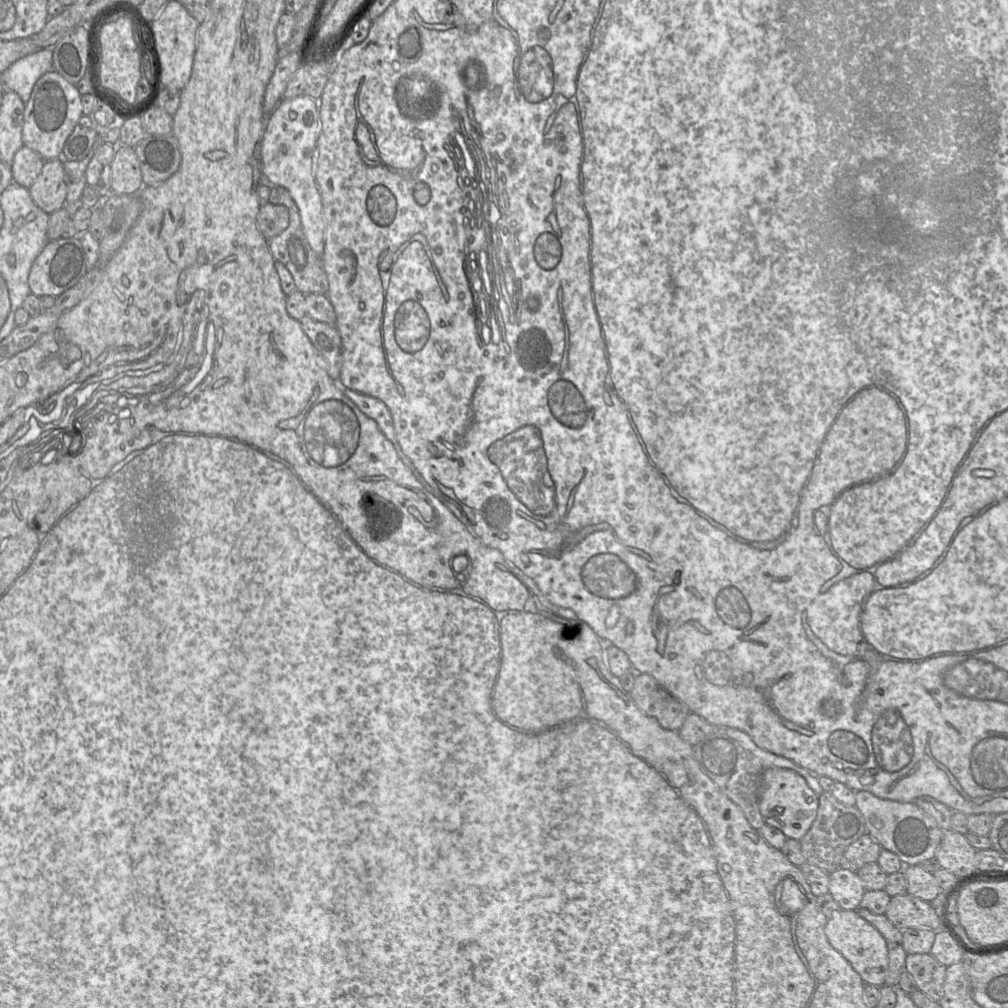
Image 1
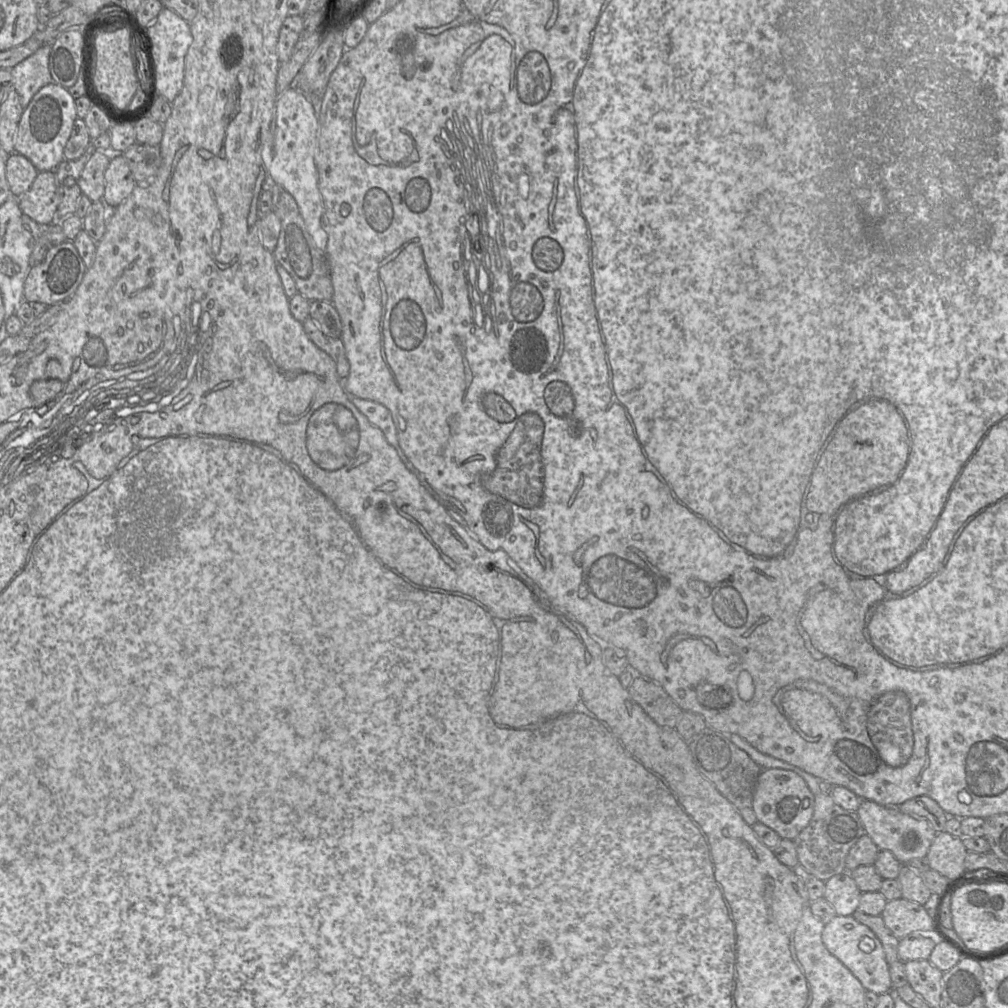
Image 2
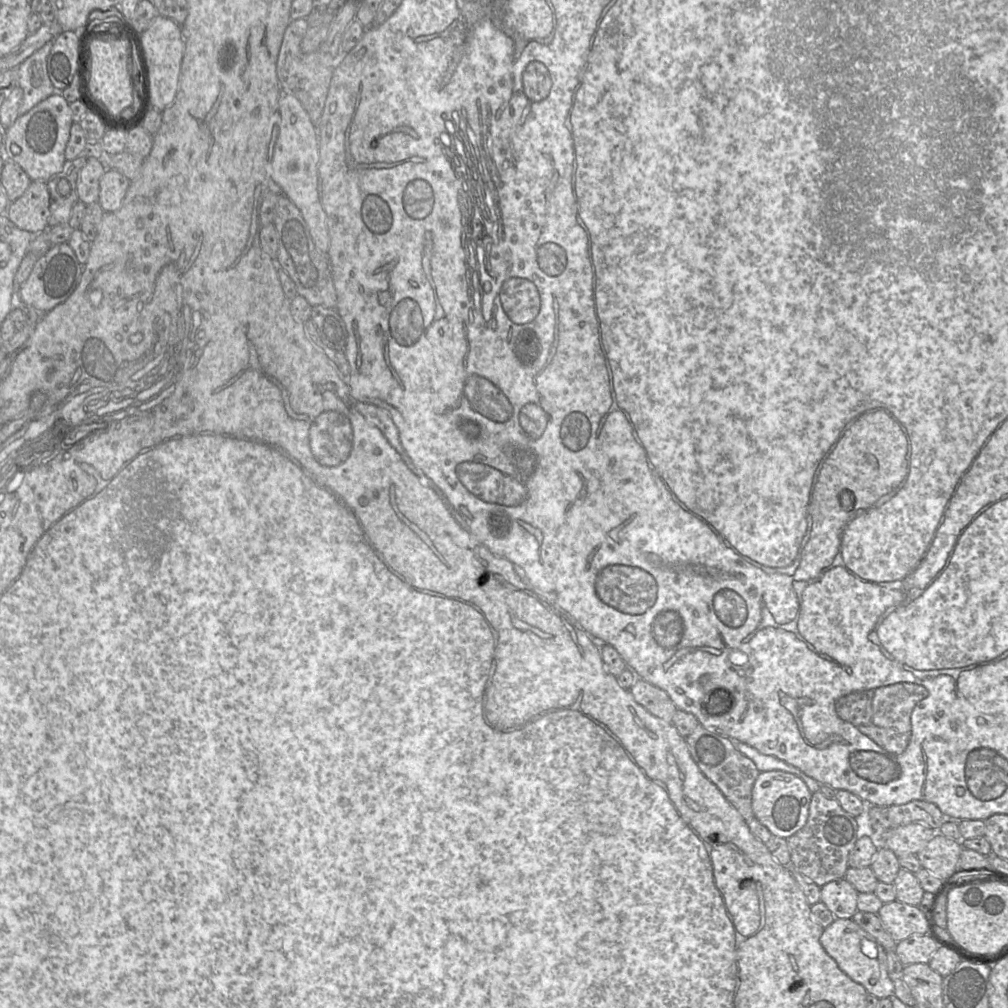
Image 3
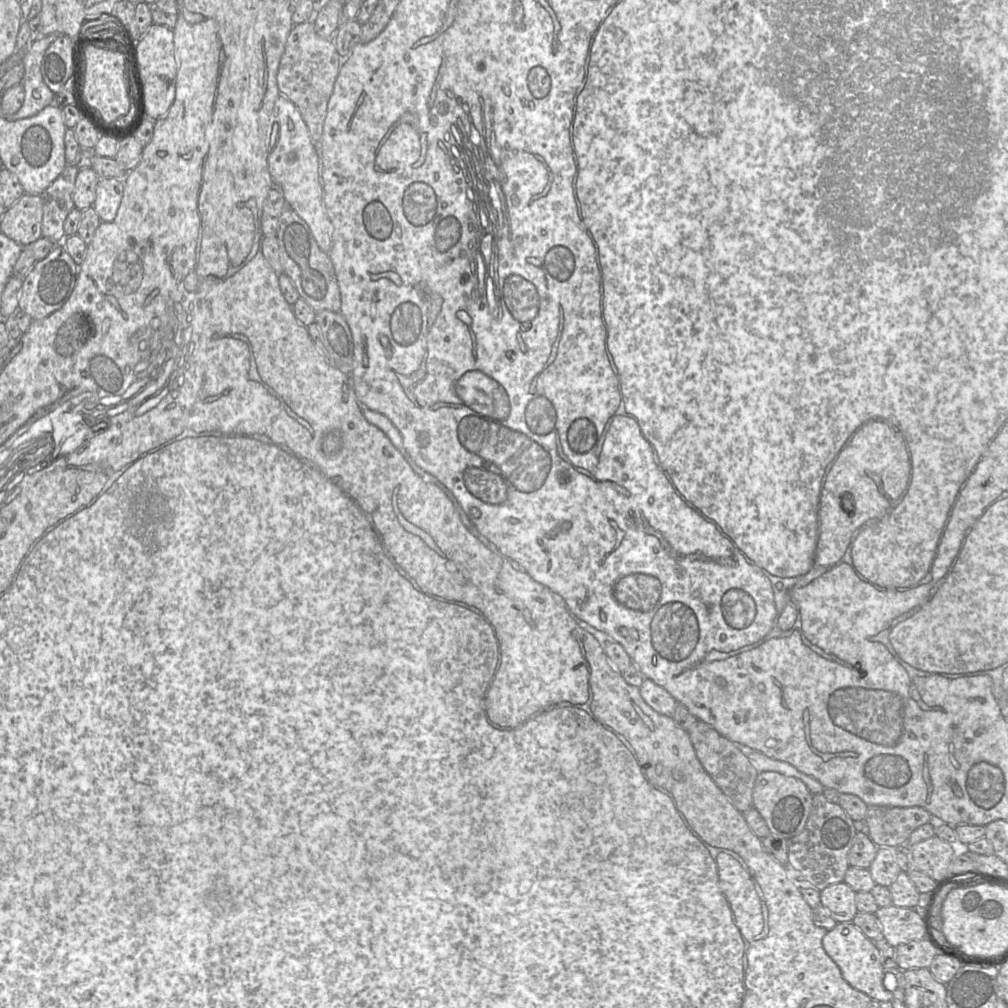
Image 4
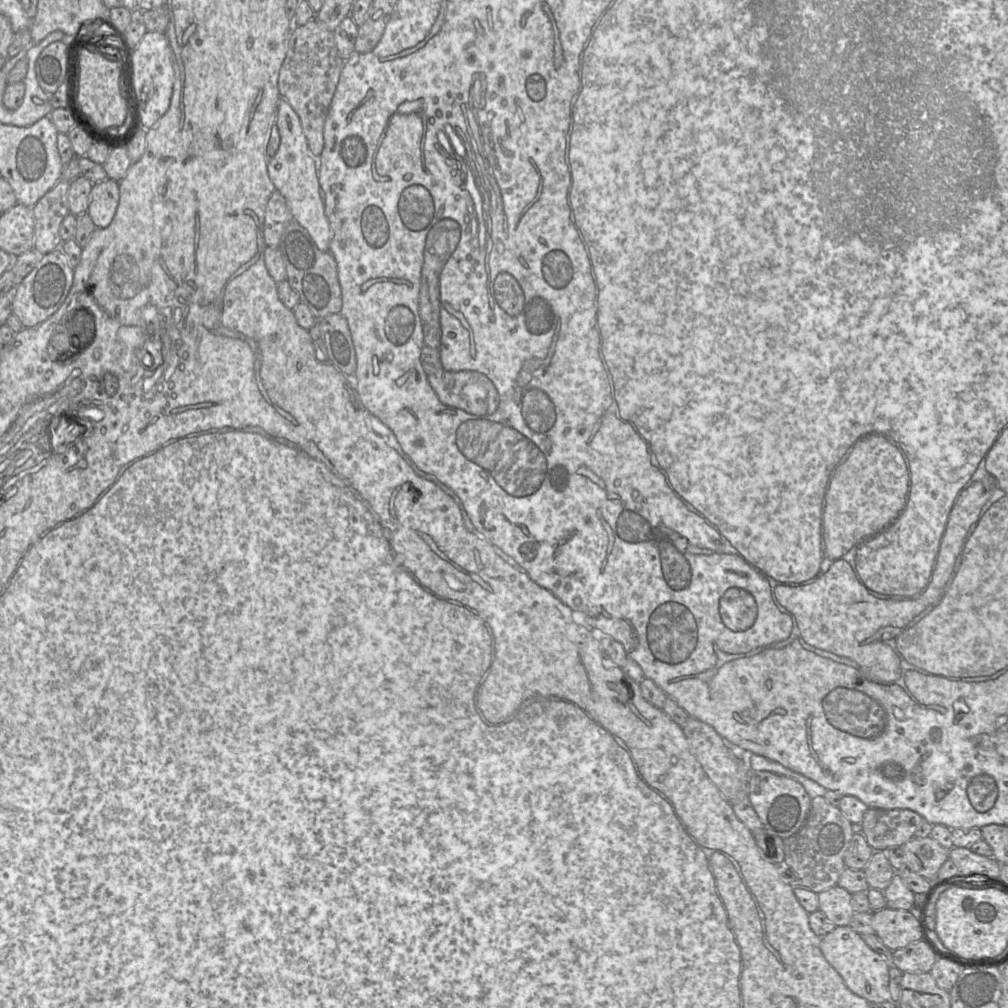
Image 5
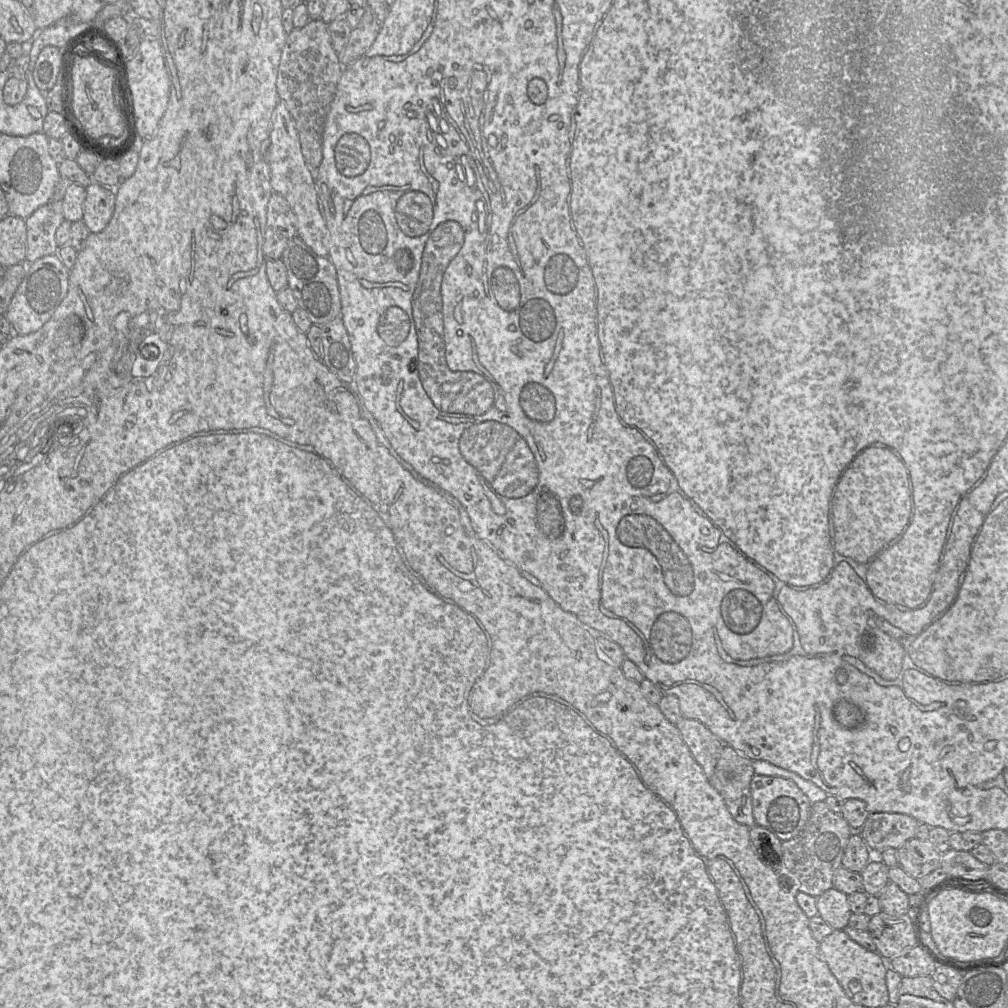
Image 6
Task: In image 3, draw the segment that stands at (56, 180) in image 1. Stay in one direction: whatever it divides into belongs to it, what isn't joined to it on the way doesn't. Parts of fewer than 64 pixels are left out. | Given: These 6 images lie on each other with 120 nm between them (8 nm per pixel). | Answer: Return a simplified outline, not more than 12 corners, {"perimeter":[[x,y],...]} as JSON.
{"perimeter":[[32,181],[6,215],[32,234],[48,229],[47,182]]}

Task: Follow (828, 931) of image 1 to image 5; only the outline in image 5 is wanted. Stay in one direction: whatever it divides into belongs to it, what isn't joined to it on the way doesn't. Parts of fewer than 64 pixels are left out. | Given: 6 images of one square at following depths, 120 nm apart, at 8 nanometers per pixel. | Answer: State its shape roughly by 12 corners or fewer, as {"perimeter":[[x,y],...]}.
{"perimeter":[[850,926],[821,939],[851,992],[891,1001],[888,962]]}

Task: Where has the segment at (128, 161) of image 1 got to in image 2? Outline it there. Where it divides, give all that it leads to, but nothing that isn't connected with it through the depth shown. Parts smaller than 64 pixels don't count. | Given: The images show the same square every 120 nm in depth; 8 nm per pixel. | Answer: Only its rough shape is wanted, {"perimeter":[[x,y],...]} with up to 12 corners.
{"perimeter":[[122,153],[111,154],[102,201],[119,206],[137,183]]}

